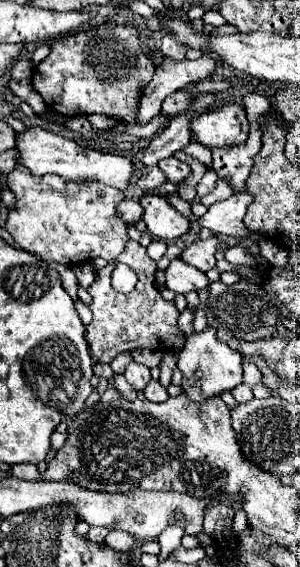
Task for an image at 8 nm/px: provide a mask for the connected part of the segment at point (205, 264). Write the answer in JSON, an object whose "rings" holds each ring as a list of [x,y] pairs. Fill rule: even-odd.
{"rings":[[[212,235],[212,237],[206,239],[206,241],[196,239],[190,247],[186,247],[186,249],[182,251],[182,259],[184,259],[186,263],[194,265],[196,269],[200,269],[200,271],[206,273],[206,271],[212,269],[212,263],[216,263],[214,253],[216,253],[216,247],[218,247],[220,243],[222,243],[222,241],[220,241],[216,235]]]}

